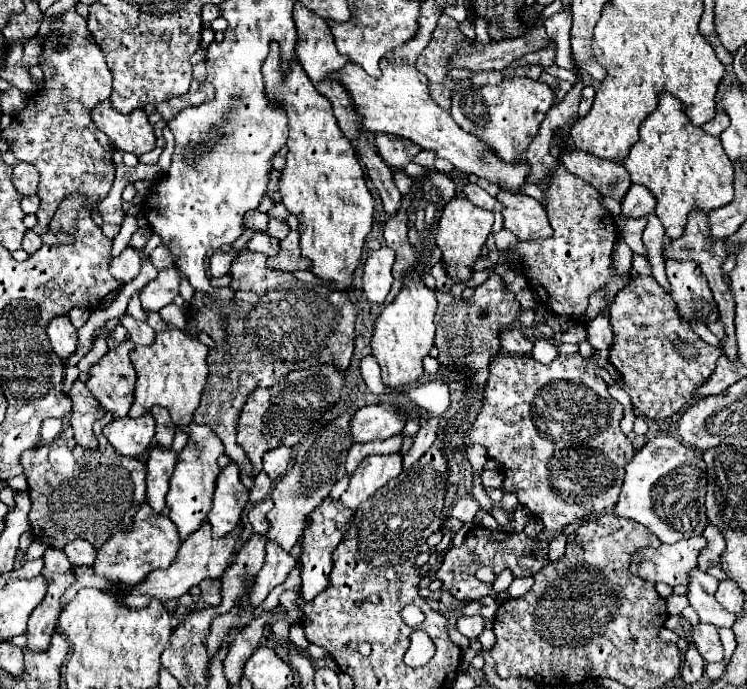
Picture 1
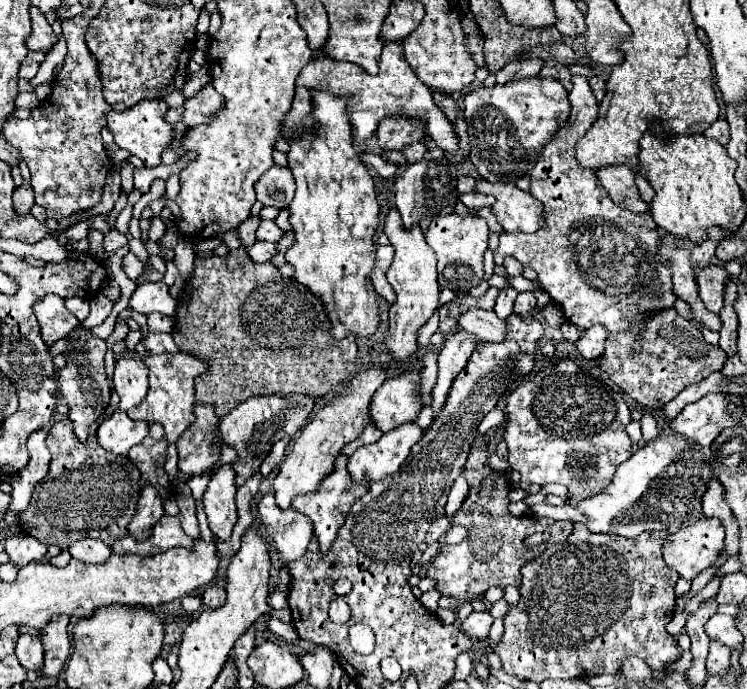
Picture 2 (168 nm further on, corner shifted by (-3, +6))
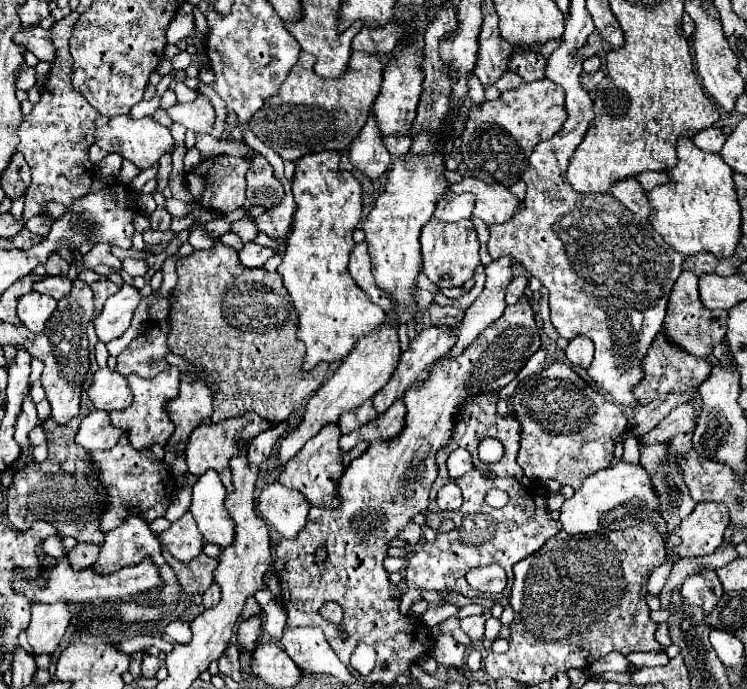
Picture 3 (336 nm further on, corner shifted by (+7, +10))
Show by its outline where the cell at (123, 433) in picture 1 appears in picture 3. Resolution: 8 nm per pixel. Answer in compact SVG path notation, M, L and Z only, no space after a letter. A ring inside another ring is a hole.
M92 410L80 424L74 442L86 450L110 450L116 446L124 432L110 424L110 416L104 410Z

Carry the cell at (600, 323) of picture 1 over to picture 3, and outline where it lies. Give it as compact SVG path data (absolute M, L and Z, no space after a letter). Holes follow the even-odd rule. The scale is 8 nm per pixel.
M578 336L578 338L570 340L570 344L566 346L564 352L566 352L566 358L568 358L574 366L586 370L586 368L590 366L592 358L594 358L594 344L592 344L592 340L588 340L586 336Z

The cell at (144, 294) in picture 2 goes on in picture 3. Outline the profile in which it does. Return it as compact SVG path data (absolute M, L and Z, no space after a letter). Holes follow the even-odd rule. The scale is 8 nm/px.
M124 284L120 292L106 300L102 314L94 320L96 336L100 338L100 342L108 344L110 340L120 338L126 332L140 300L142 300L140 292L128 284Z

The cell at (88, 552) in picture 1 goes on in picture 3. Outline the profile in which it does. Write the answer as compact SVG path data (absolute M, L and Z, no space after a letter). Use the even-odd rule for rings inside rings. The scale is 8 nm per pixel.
M76 544L76 548L68 552L68 562L76 570L90 568L96 562L98 552L100 552L100 548L96 544Z

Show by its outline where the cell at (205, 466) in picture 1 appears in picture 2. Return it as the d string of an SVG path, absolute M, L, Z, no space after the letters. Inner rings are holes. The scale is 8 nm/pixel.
M212 406L194 408L196 422L178 438L178 470L182 474L200 476L210 470L220 458L220 442L216 440L216 430L220 418L214 416Z

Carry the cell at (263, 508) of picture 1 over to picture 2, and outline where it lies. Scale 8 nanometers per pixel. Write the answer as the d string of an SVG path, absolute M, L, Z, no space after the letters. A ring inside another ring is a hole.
M274 494L262 496L258 502L258 514L274 540L278 560L282 566L304 556L308 542L312 540L312 524L296 510L280 510L274 502Z

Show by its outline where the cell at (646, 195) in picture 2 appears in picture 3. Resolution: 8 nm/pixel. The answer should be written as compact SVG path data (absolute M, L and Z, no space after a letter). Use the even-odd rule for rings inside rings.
M642 172L642 174L636 176L636 180L638 180L648 192L650 192L652 188L660 186L660 184L668 184L668 182L670 182L670 178L668 178L666 172Z

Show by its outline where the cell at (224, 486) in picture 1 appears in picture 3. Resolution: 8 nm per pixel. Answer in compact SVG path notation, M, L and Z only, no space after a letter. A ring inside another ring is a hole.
M208 470L204 476L198 478L198 482L194 482L190 512L194 514L204 540L220 548L228 548L234 542L236 528L234 520L224 508L224 498L226 488L214 470Z

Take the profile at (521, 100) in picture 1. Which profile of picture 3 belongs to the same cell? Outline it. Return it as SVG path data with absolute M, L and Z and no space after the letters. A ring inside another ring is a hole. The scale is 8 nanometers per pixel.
M550 80L520 84L516 90L502 92L498 100L470 108L466 130L462 132L462 158L472 176L486 184L512 186L528 168L528 158L540 140L548 140L566 120L564 90Z

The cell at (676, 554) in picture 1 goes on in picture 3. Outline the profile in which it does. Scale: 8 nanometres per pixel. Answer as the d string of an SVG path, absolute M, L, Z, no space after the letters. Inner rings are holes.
M700 502L694 512L676 528L676 534L682 538L676 554L682 558L690 558L714 552L722 544L722 536L728 524L730 516L724 504Z

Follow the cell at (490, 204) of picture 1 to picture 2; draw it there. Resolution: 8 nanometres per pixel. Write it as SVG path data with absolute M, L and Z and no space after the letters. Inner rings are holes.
M472 190L472 192L460 194L460 202L466 204L468 208L482 208L482 206L492 206L494 204L494 196L488 196L488 194Z

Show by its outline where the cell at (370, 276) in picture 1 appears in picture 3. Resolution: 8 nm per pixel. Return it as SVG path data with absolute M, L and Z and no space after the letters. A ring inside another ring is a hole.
M366 242L356 244L350 252L350 264L348 264L348 272L354 278L354 282L370 296L370 300L374 304L378 304L382 310L390 312L394 308L392 300L388 300L384 296L384 292L380 292L380 288L376 288L374 276L370 272L370 254L368 254L368 246Z

